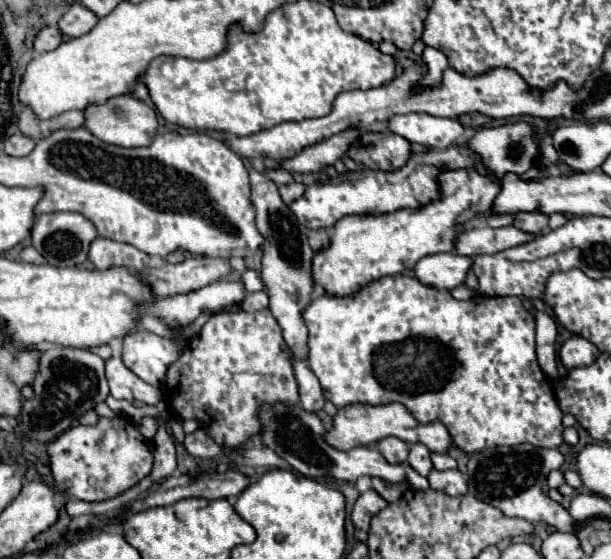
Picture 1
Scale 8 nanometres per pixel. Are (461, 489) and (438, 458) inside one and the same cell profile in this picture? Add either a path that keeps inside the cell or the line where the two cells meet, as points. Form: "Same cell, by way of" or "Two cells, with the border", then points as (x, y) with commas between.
Two cells, with the border (434, 468), (437, 469), (437, 471), (457, 470)

